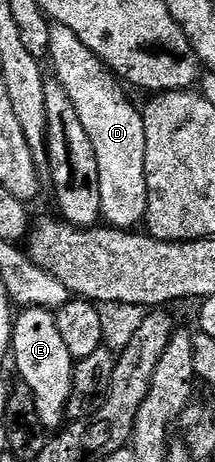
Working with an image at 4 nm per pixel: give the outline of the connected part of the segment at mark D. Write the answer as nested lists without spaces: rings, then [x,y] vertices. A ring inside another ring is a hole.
[[[51,25],[48,61],[53,62],[56,81],[61,82],[67,96],[71,96],[75,113],[91,139],[91,148],[95,148],[95,160],[99,160],[102,219],[119,230],[140,227],[147,212],[147,136],[142,111],[133,107],[113,71],[87,48],[87,44],[83,44],[83,40],[79,40],[79,36],[75,36],[75,32],[71,32],[71,28]]]

